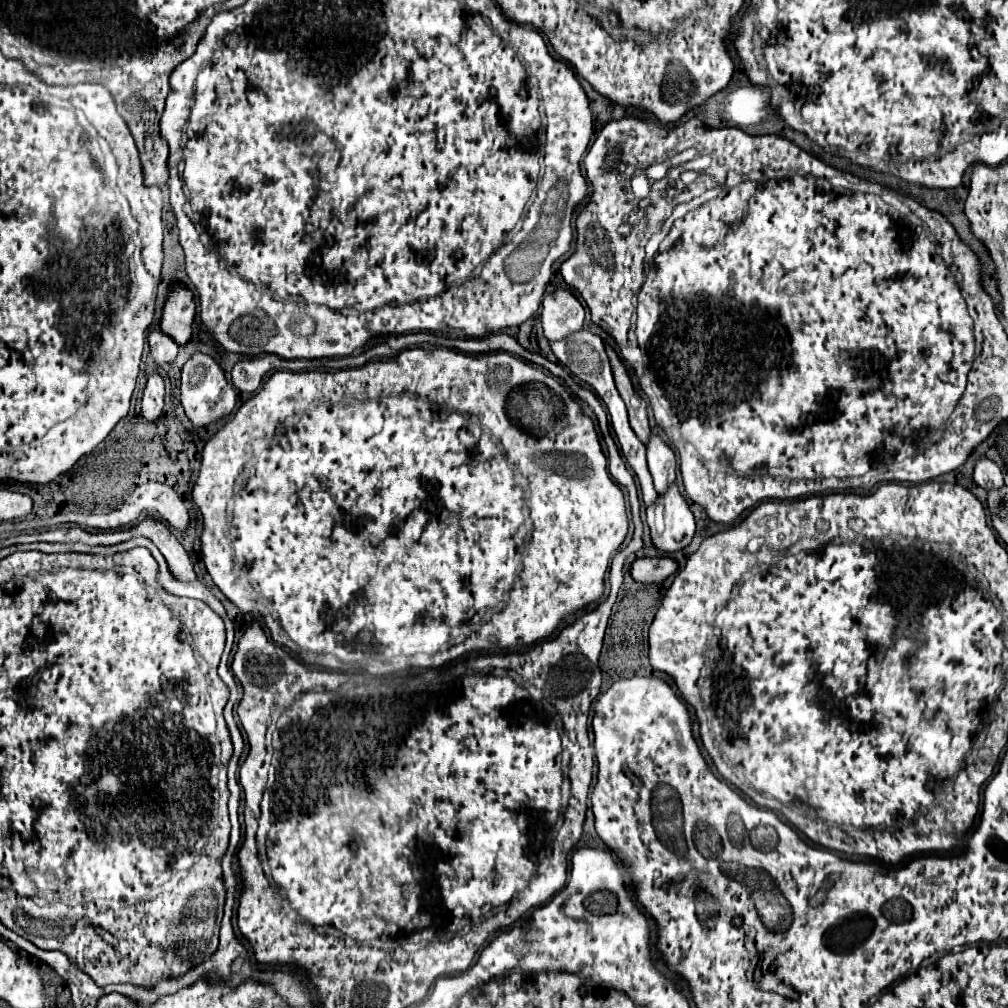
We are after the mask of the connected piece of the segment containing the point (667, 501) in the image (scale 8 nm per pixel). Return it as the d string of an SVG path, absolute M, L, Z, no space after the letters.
M676 482L668 492L660 494L654 504L646 508L652 542L662 552L676 552L690 544L696 522L686 498L680 494Z

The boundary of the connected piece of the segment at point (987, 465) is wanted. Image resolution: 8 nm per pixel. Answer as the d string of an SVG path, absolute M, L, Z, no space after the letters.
M986 456L978 458L978 462L974 466L974 482L978 486L982 486L984 490L994 490L994 488L1000 488L1004 484L1000 468Z

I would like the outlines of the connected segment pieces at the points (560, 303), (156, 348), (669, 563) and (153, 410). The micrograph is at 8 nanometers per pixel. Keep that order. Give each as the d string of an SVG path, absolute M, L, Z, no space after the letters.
M556 288L542 300L542 328L548 340L560 340L584 324L584 308L568 288Z
M154 328L148 332L148 344L156 364L172 362L178 354L178 344L174 344L174 340L168 334L164 334L160 328Z
M638 558L630 572L632 578L644 584L652 584L652 582L662 582L666 580L670 574L674 574L678 570L678 562L674 558Z
M152 372L148 376L142 396L142 416L152 422L162 414L162 406L164 406L164 380L158 372Z

